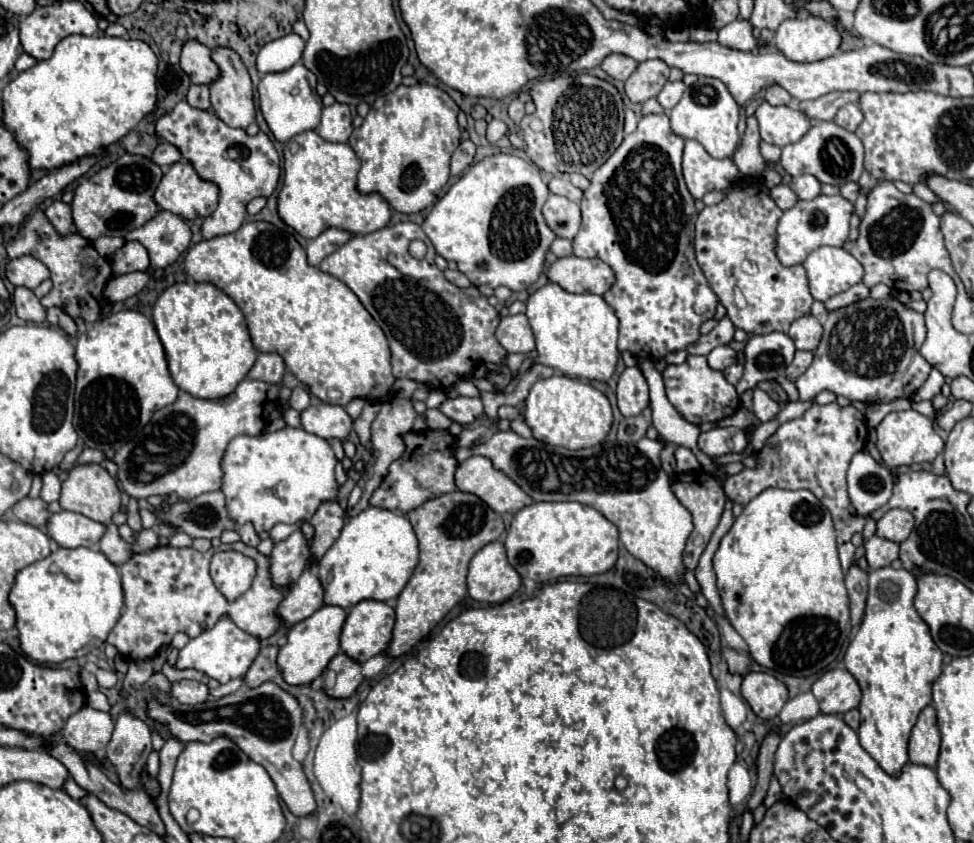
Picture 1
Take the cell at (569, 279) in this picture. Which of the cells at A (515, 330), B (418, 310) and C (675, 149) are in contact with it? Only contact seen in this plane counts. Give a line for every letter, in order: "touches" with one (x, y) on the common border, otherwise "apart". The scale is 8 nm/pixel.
A: apart
B: apart
C: touches (601, 261)

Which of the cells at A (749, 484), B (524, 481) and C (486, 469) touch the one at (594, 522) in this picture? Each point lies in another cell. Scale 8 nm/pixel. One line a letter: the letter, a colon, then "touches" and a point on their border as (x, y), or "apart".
A: apart
B: touches (586, 505)
C: touches (521, 508)

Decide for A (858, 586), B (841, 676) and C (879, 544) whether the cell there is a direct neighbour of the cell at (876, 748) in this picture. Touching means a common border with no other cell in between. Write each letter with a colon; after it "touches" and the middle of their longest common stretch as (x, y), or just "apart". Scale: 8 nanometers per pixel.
A: touches (865, 602)
B: touches (855, 681)
C: touches (880, 567)

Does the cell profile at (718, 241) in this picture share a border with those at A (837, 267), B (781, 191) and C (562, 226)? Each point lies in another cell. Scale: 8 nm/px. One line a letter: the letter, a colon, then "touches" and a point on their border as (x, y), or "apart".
A: touches (808, 282)
B: touches (774, 201)
C: apart

